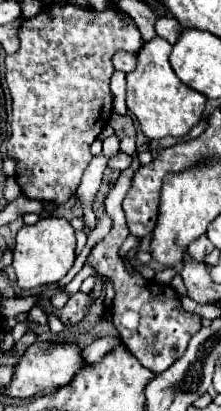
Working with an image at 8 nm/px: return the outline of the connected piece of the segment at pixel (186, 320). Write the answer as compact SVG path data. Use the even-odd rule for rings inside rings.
M112 114L110 118L110 126L114 128L114 134L120 138L120 150L130 154L134 158L134 164L120 172L120 176L124 176L124 180L118 180L116 186L110 190L108 198L106 198L106 212L108 216L112 218L112 230L110 234L100 240L92 254L88 256L86 264L74 277L74 279L64 287L59 287L54 290L47 290L42 293L42 296L51 298L53 294L57 292L65 292L69 295L75 294L80 290L80 287L84 280L89 276L96 273L106 276L112 280L114 284L114 290L116 290L116 298L114 298L114 310L112 310L112 320L114 320L114 326L118 328L120 332L120 340L124 342L124 346L140 360L142 366L146 366L148 370L152 370L154 374L160 374L164 372L166 368L170 368L178 358L182 358L182 354L186 352L186 346L190 342L190 338L200 330L200 318L194 316L194 314L188 314L186 310L182 310L182 304L180 304L180 296L166 284L158 284L154 280L144 280L142 276L132 276L126 272L124 268L124 262L120 258L120 248L124 244L124 240L130 236L128 232L128 226L126 226L126 220L124 220L124 212L122 212L122 200L130 188L130 182L132 182L132 174L140 168L140 162L136 160L136 128L134 128L134 120L126 114ZM126 312L136 312L140 322L136 328L126 328L120 324L120 318L126 314Z

